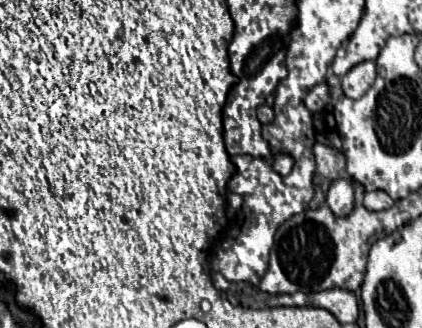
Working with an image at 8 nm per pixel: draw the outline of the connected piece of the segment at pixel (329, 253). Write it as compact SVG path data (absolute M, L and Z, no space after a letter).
M363 192L355 198L355 210L347 218L337 218L325 206L317 210L305 210L285 220L271 248L269 270L261 280L261 290L269 294L293 294L293 292L321 292L329 288L345 288L355 292L365 278L365 260L369 254L369 238L381 232L379 212L363 208Z

